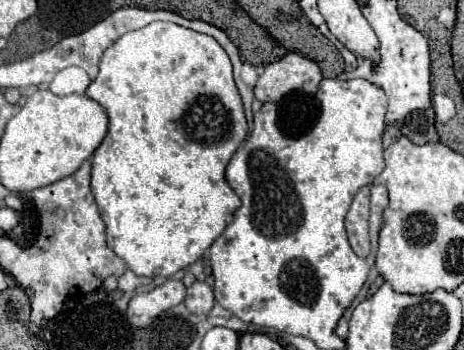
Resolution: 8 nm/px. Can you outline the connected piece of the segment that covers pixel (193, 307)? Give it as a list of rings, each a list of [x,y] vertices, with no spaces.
[[[194,282],[188,288],[184,304],[192,314],[208,314],[214,306],[214,292],[206,282]]]

